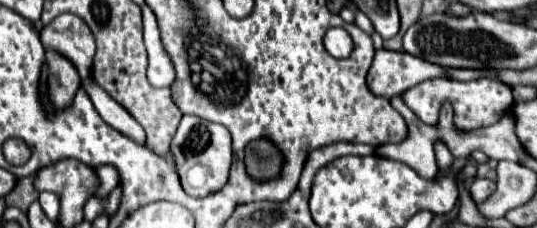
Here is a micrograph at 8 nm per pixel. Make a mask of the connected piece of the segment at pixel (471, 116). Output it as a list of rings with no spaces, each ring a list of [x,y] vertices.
[[[442,77],[428,79],[428,81],[414,85],[408,91],[404,91],[402,99],[428,125],[438,123],[440,109],[448,101],[454,109],[455,126],[463,131],[472,131],[472,129],[480,129],[480,127],[488,127],[488,125],[498,123],[514,105],[512,89],[506,87],[504,83],[500,83],[496,79],[488,79],[488,77],[480,77],[480,79],[472,79],[472,81],[464,81],[464,83],[452,81],[452,79],[442,79]]]

